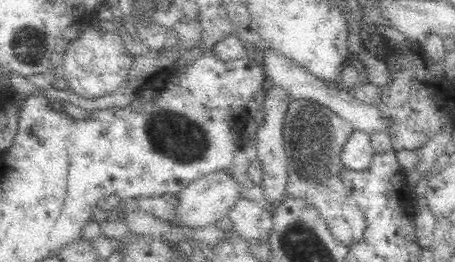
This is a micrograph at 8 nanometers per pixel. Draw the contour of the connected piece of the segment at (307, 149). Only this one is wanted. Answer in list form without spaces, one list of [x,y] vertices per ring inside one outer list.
[[[306,97],[291,100],[282,117],[282,141],[289,171],[287,195],[305,197],[316,205],[330,233],[343,246],[359,244],[367,228],[366,213],[358,201],[354,203],[354,193],[338,180],[338,173],[342,170],[338,153],[353,130],[332,109]]]

